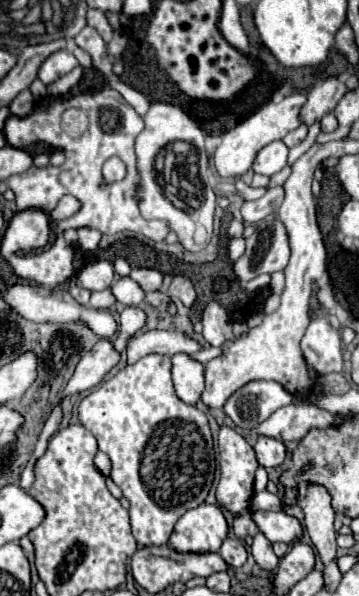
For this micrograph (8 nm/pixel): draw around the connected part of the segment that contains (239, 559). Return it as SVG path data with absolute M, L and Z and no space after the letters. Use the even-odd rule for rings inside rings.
M226 538L224 544L222 544L222 548L220 548L220 556L226 560L228 566L240 568L246 562L248 552L246 552L244 544L238 538Z

